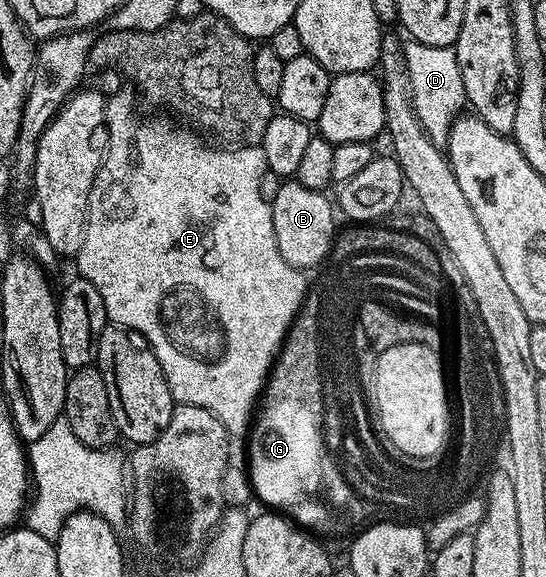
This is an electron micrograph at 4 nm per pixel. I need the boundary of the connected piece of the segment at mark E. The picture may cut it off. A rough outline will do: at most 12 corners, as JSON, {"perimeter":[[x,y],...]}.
{"perimeter":[[105,104],[76,273],[250,429],[302,275],[259,144]]}

